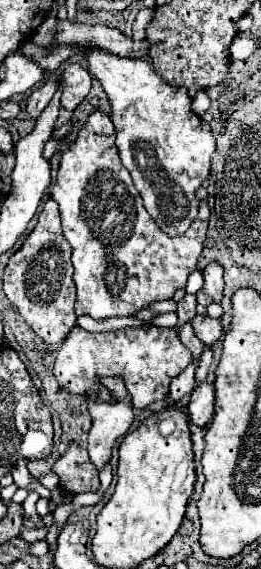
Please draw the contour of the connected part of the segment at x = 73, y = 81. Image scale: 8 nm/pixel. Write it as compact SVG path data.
M73 62L65 66L61 84L63 84L61 106L67 110L75 110L91 90L91 74L83 64Z

